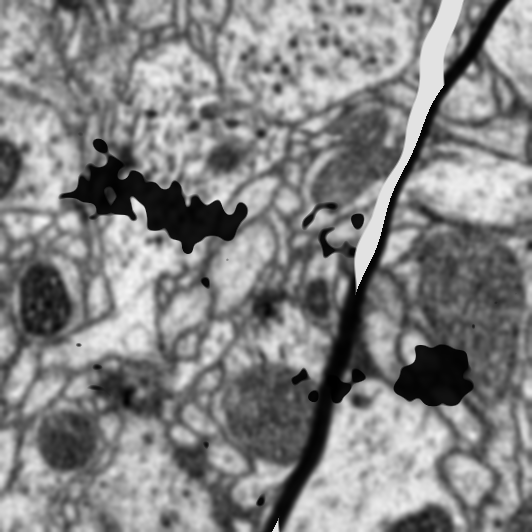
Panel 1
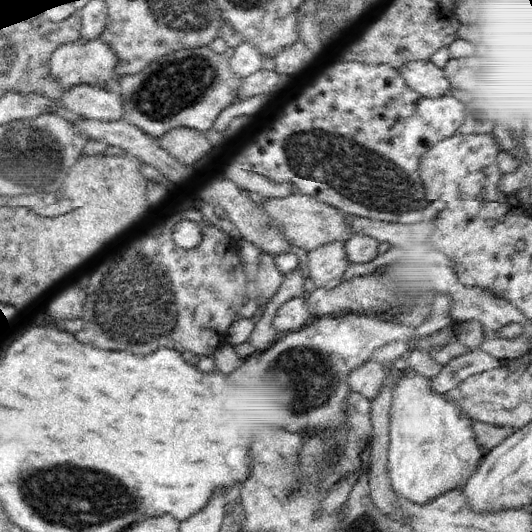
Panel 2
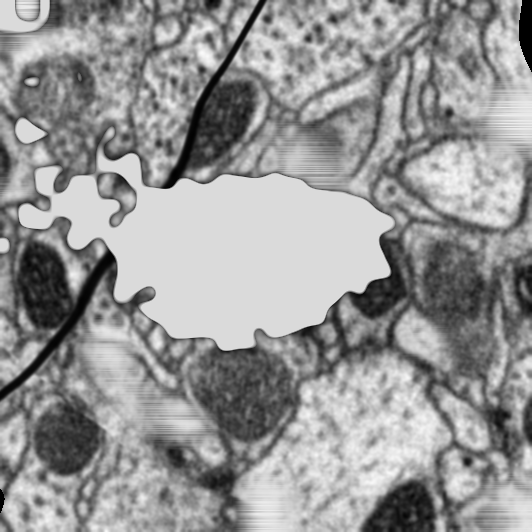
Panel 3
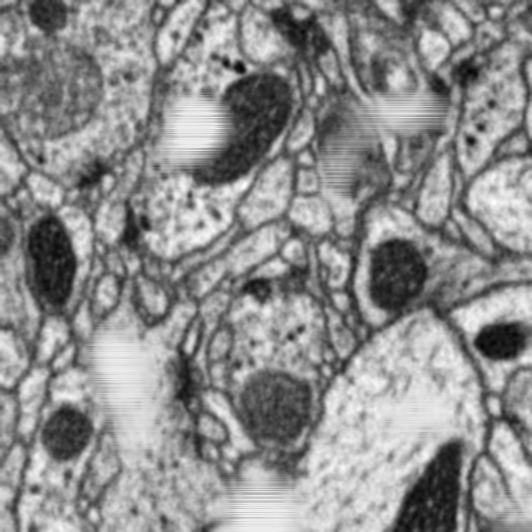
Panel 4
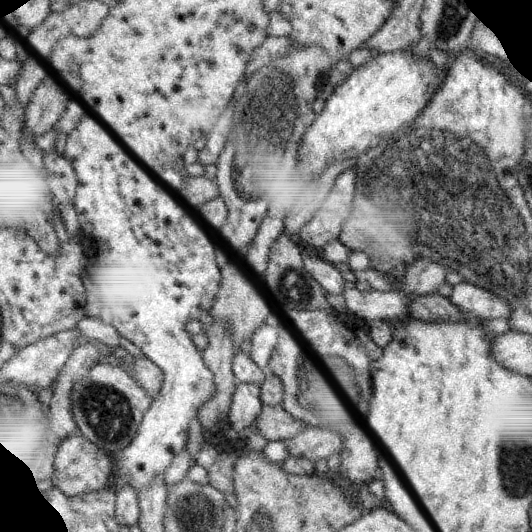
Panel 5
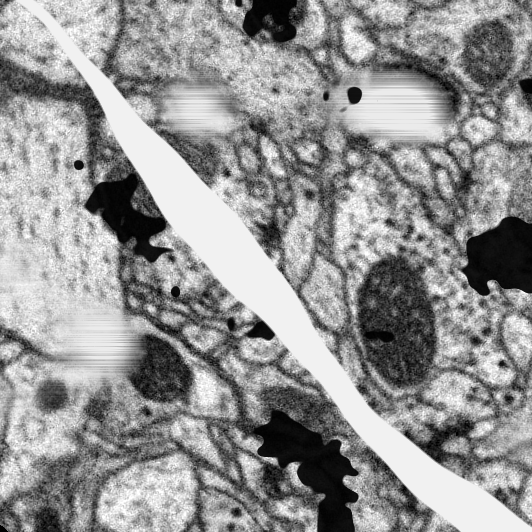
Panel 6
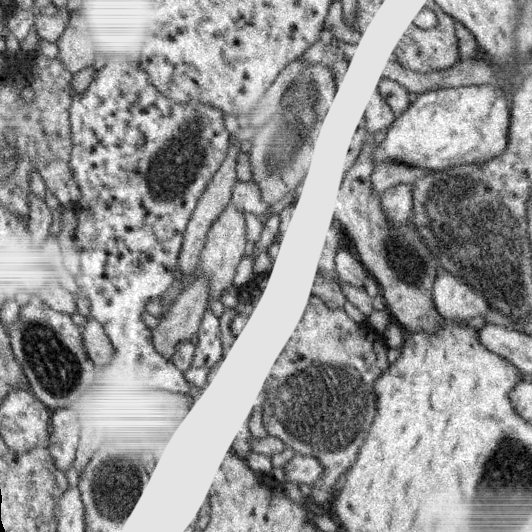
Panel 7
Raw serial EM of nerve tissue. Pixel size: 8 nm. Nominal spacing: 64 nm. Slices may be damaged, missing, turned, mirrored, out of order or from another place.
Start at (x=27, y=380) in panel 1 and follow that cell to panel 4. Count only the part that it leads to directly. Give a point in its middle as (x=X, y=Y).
(x=55, y=334)

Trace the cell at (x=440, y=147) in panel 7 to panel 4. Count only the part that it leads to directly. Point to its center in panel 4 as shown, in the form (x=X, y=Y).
(x=518, y=199)

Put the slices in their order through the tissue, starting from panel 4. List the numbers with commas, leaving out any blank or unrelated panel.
4, 6, 2, 3, 7, 1, 5

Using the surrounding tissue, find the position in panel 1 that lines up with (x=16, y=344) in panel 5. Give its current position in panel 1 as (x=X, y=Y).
(x=9, y=201)

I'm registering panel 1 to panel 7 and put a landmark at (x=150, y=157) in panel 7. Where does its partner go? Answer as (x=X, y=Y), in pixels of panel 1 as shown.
(x=212, y=136)

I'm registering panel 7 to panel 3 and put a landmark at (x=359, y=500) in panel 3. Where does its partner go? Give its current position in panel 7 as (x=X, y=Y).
(x=463, y=464)

